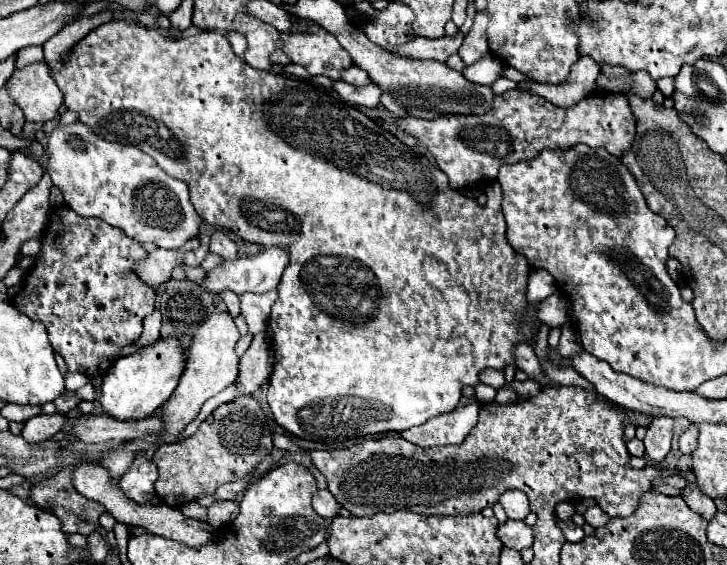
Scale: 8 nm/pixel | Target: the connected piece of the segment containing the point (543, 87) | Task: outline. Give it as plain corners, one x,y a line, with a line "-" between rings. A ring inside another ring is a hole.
579,58
567,80
563,84
537,84
537,82
521,82
519,88
535,92
539,96
543,96
545,100
549,100
555,106
567,108
577,104
579,100
583,100
585,96
589,96
595,90
595,78
599,76
599,66
595,64
595,60
587,58

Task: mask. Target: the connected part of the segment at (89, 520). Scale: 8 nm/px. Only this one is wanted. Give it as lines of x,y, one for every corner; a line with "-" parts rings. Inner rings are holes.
63,468
63,470
59,470
57,474
53,474
51,480
41,480
41,482
33,484
29,500
31,500
37,508
55,514
55,516
61,520
61,528
63,528
63,532
65,532
67,536
71,536
71,534
89,536
91,532
95,532
95,528
99,528
99,516
105,512
105,506
103,506
103,504
97,504
95,500
89,500
89,498
77,494
77,490
75,490
75,486
73,486
71,472
73,472
73,468

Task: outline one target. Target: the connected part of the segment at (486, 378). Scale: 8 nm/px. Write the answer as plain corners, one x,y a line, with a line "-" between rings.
487,368
487,370
483,370
481,372
481,382
483,384
489,384
489,386
493,386
495,390
499,390
499,388
503,388
505,386
505,378
503,378
503,372
499,372
499,370
491,370
491,368

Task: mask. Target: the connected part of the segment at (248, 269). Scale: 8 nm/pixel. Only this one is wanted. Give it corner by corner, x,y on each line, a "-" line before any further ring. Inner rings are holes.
265,248
253,258
237,258
235,262
223,262
221,268
207,272
205,288
209,292
231,290
235,294
263,294
277,288
287,264
289,256
285,248

